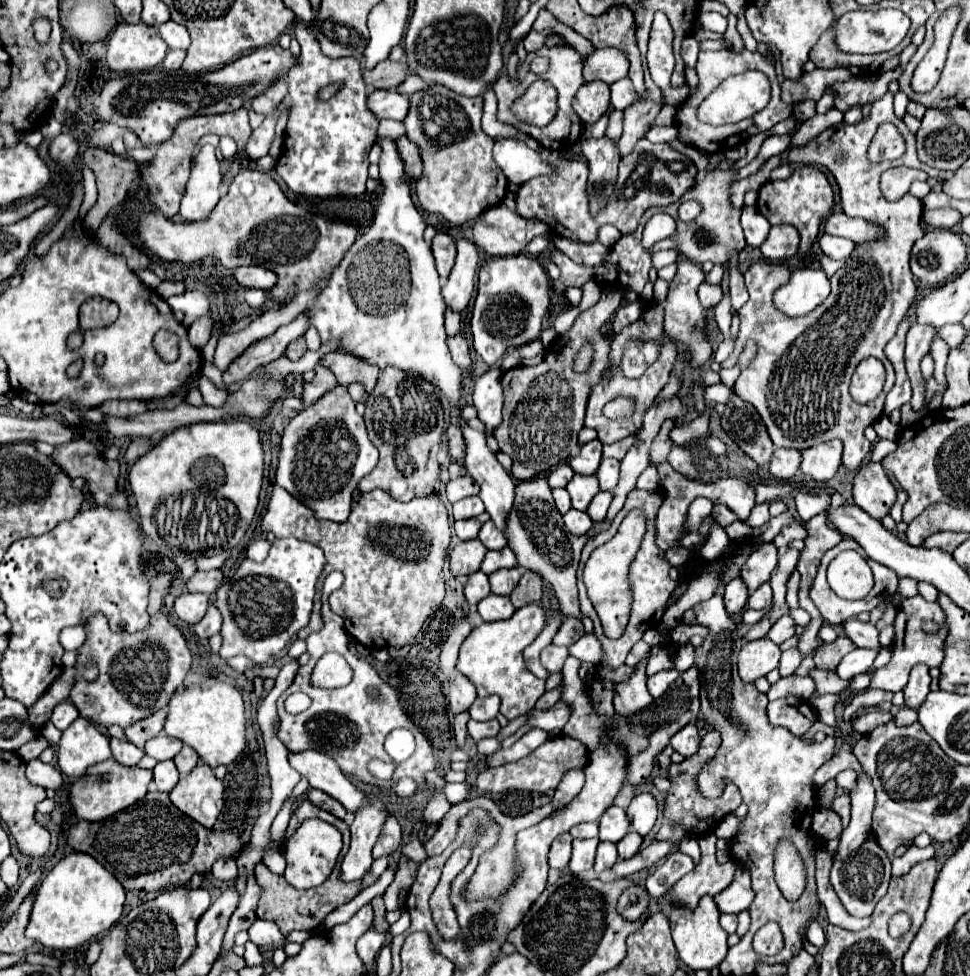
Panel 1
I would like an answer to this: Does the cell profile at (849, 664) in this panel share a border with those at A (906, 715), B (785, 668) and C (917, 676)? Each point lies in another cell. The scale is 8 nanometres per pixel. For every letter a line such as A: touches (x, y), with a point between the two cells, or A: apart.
A: apart
B: apart
C: apart

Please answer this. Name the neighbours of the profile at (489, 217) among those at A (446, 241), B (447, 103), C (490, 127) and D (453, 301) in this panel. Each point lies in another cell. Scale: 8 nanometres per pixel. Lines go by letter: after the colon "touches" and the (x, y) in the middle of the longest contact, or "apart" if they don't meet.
A: apart
B: touches (486, 210)
C: apart
D: touches (475, 243)

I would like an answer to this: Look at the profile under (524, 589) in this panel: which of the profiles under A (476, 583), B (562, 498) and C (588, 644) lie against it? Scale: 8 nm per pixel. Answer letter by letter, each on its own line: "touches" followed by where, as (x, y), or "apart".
A: apart
B: apart
C: apart

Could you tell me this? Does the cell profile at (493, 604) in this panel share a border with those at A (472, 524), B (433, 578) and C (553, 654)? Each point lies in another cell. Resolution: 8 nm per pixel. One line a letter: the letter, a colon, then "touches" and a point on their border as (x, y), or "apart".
A: apart
B: apart
C: apart

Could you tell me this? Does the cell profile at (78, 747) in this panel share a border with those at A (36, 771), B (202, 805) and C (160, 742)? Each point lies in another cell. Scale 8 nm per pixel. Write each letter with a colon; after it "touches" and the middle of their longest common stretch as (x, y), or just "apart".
A: touches (61, 772)
B: apart
C: apart

